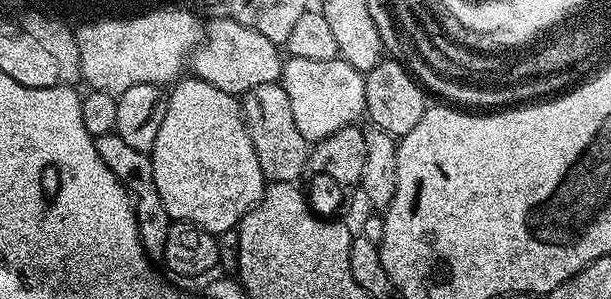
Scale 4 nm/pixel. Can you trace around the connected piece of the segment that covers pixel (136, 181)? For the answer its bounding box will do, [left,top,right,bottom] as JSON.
[93,132,171,259]

